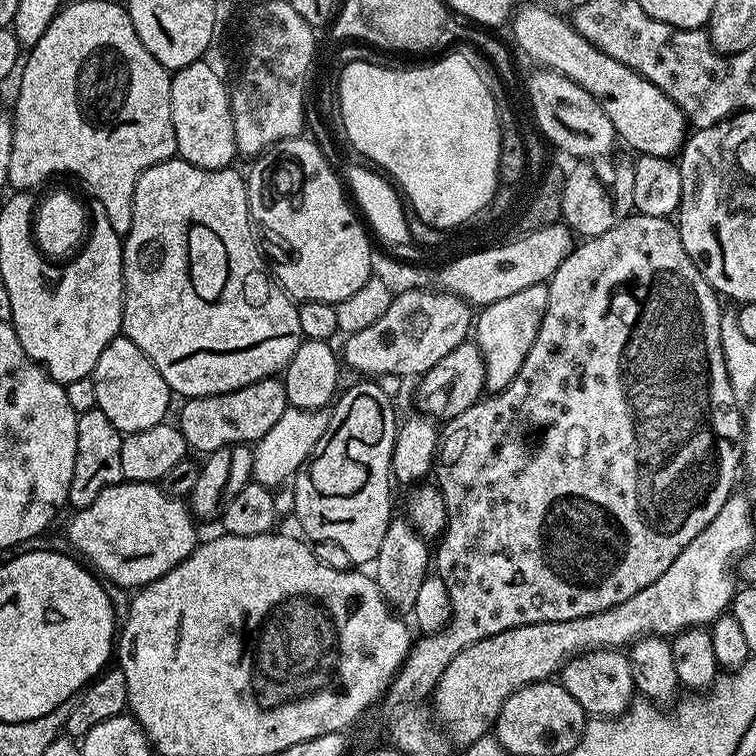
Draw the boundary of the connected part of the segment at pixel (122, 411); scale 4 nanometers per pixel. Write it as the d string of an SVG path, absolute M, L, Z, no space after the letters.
M121 334L114 337L102 350L102 358L94 366L91 374L94 390L98 390L96 407L114 422L114 426L122 434L150 430L150 426L165 423L168 403L174 400L174 393L168 383L158 374L154 362L134 346L127 336Z

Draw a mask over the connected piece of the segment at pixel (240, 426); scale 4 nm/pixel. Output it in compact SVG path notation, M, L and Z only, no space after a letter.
M280 378L259 380L217 396L193 396L181 404L184 405L180 408L178 427L192 450L200 444L217 444L220 448L230 448L234 444L255 445L290 406L284 381Z

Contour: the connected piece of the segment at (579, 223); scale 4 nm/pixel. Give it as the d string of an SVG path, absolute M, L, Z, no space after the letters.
M580 162L575 165L573 172L569 171L564 177L564 189L562 190L562 210L560 215L563 223L572 229L577 237L587 238L606 234L618 222L622 222L632 208L632 187L634 186L634 174L631 167L620 168L612 176L612 196L608 188L596 177L596 172L591 163Z

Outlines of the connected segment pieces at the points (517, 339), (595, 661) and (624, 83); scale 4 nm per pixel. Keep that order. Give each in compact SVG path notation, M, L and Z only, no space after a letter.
M542 283L526 286L526 290L518 290L518 294L502 298L502 302L490 302L479 309L474 320L474 342L484 359L484 387L489 393L501 392L514 382L514 374L518 374L522 362L526 362L534 338L538 338L538 326L542 326L542 318L546 318L547 301L548 286Z
M596 648L592 652L583 652L581 656L568 660L558 673L558 683L592 718L622 716L634 699L631 659L615 648Z
M527 4L516 9L510 25L512 24L512 36L516 39L517 46L536 63L536 66L562 74L570 78L570 82L578 82L578 86L582 86L582 90L586 90L586 94L590 94L594 102L598 102L598 106L606 110L606 118L610 118L617 137L623 143L625 140L633 148L633 153L642 156L675 157L684 147L690 132L690 125L684 119L682 110L678 110L678 106L674 106L674 102L670 102L670 98L666 98L666 94L662 94L662 90L658 90L654 82L642 78L642 74L630 70L630 66L622 66L618 58L610 58L610 54L602 54L602 50L586 42L586 38L582 38L582 34L578 34L578 30L573 28L561 13L547 6L539 8L536 4Z

